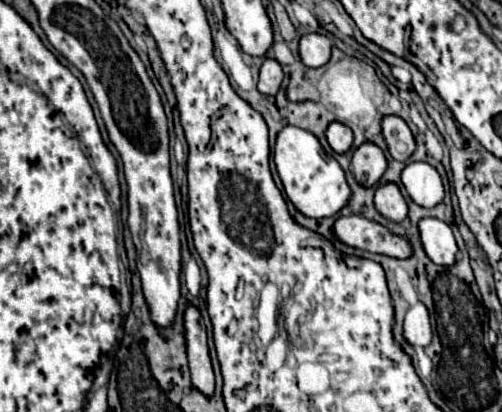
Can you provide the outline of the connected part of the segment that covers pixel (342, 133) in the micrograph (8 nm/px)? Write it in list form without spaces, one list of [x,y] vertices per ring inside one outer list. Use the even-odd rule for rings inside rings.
[[[331,122],[327,128],[327,142],[337,154],[345,154],[353,144],[353,132],[349,132],[349,128],[345,128],[345,124]]]

